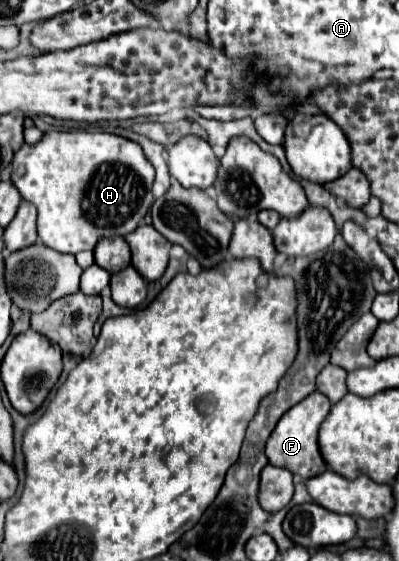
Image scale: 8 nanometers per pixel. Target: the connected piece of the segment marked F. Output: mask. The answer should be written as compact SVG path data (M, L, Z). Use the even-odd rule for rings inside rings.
M313 392L309 394L305 400L301 400L297 406L293 406L289 412L283 414L283 418L279 420L279 424L275 426L265 454L269 458L269 462L273 462L275 466L287 468L293 474L299 474L303 480L311 478L313 474L321 474L327 470L327 464L319 452L319 444L317 444L317 432L321 422L327 418L331 410L331 402L329 398L325 398L325 394L321 392Z

